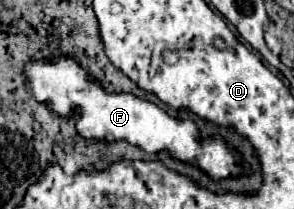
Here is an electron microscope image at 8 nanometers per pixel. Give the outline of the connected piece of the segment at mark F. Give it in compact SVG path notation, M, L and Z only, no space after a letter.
M61 56L55 62L29 62L25 66L29 88L33 96L39 102L51 102L51 110L55 110L59 116L67 118L71 110L77 106L81 108L81 116L77 120L77 132L85 138L105 138L109 142L113 140L127 140L135 146L141 146L145 152L159 152L167 148L175 158L191 162L205 170L213 178L225 178L239 174L239 154L229 150L227 144L221 138L215 140L197 140L199 130L195 122L191 120L175 120L159 106L139 100L133 94L105 94L101 84L93 82L87 72L69 56Z

